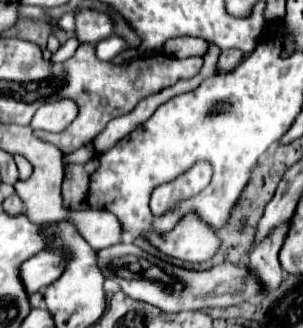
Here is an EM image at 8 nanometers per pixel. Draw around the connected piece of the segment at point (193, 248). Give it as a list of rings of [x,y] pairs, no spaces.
[[[196,214],[182,218],[182,222],[170,234],[148,234],[148,240],[164,254],[186,262],[204,262],[212,258],[220,246],[216,234],[204,222],[200,222]]]

